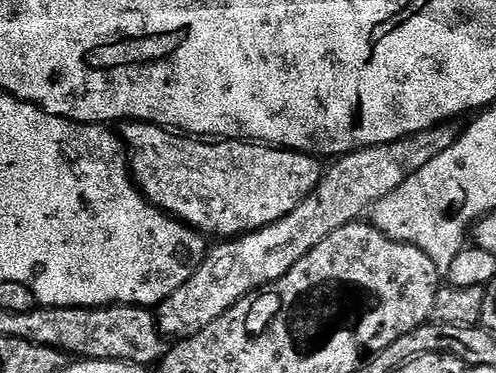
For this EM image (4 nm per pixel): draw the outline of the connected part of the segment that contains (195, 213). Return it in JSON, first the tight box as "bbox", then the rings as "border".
{"bbox":[119,121,323,241],"border":[[[136,121],[126,122],[124,126],[120,128],[119,134],[127,152],[129,173],[133,177],[138,191],[140,191],[158,211],[164,211],[165,214],[171,215],[175,219],[180,219],[185,226],[193,228],[194,231],[200,231],[201,234],[206,237],[218,235],[216,238],[221,241],[236,239],[242,235],[248,235],[251,231],[262,231],[267,225],[271,225],[275,221],[287,217],[287,213],[294,211],[294,209],[314,191],[319,185],[323,174],[323,163],[320,158],[304,155],[301,151],[286,151],[283,147],[262,145],[256,141],[242,141],[239,139],[206,141],[201,137],[190,137],[184,133],[178,133],[163,127],[156,127],[153,123],[139,123]]]}

